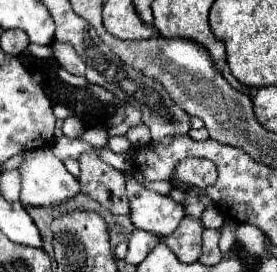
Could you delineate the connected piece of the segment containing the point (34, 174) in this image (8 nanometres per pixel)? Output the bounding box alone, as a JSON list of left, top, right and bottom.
[18,146,80,208]

